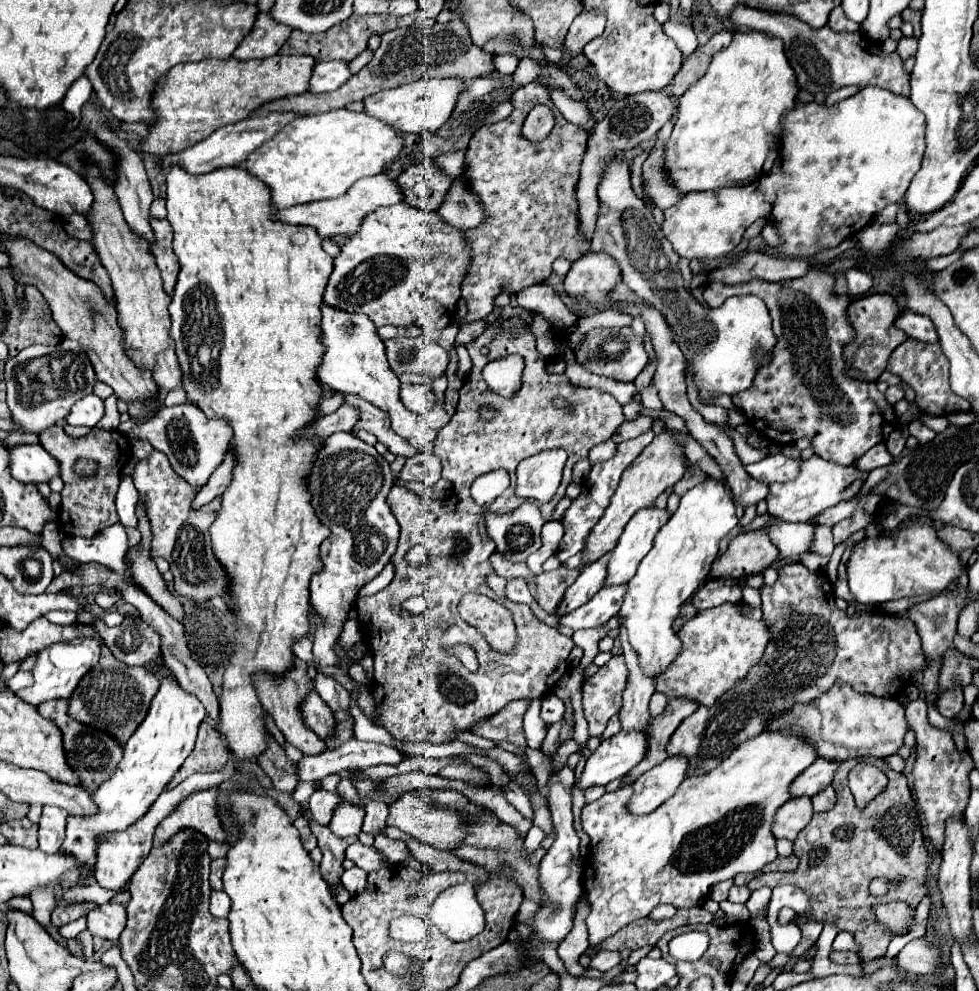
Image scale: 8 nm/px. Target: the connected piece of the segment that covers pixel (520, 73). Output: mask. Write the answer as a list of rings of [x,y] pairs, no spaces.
[[[523,58],[523,60],[519,62],[519,68],[515,70],[515,74],[511,76],[511,78],[513,78],[511,88],[519,88],[519,86],[523,86],[523,84],[535,82],[537,76],[543,72],[545,66],[547,66],[547,64],[539,64],[539,62],[535,62],[535,60],[531,62],[531,58]]]

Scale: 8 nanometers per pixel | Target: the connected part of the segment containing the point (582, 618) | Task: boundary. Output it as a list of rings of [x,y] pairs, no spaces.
[[[627,584],[603,586],[585,606],[581,606],[565,616],[559,616],[559,624],[569,626],[573,630],[605,624],[611,616],[615,616],[619,612],[625,590],[627,590]]]

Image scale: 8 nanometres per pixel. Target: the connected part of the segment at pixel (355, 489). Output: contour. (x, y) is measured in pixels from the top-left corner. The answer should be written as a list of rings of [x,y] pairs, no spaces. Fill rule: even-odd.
[[[333,432],[325,438],[321,450],[317,452],[313,460],[311,474],[307,478],[307,488],[311,492],[311,506],[323,526],[331,530],[329,538],[323,540],[319,550],[319,560],[323,562],[323,568],[311,576],[311,606],[325,618],[325,624],[317,628],[313,636],[313,656],[317,666],[333,666],[337,664],[337,656],[333,652],[333,644],[337,636],[341,634],[343,622],[347,620],[349,610],[353,608],[355,594],[359,588],[367,582],[371,582],[391,560],[397,540],[399,540],[399,524],[395,520],[395,514],[391,510],[391,504],[387,502],[389,490],[395,482],[389,462],[377,454],[375,446],[359,440],[351,432]]]

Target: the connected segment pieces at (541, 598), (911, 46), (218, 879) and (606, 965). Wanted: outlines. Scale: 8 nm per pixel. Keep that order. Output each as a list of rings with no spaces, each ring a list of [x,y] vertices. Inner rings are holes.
[[[559,566],[557,570],[543,572],[543,574],[535,576],[539,606],[545,612],[555,614],[559,608],[559,602],[563,600],[565,590],[575,582],[577,576],[579,576],[579,570],[571,570],[567,566]]]
[[[901,38],[899,40],[899,46],[897,46],[897,52],[903,60],[907,60],[909,56],[913,56],[917,52],[917,38]]]
[[[217,858],[211,862],[211,888],[223,890],[223,872],[225,872],[225,858]]]
[[[599,950],[593,958],[591,958],[591,964],[589,968],[595,968],[599,972],[607,972],[611,968],[615,968],[617,964],[621,962],[619,958],[619,952],[609,952],[609,950]]]

